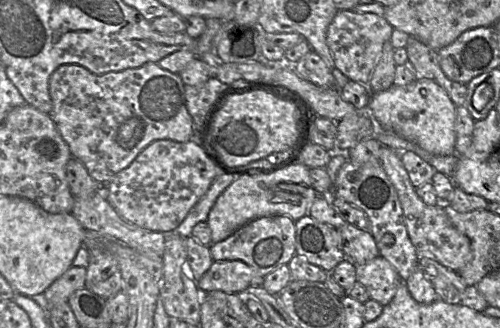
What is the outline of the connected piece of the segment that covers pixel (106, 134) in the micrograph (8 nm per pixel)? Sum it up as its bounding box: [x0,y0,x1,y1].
[49,62,196,183]

